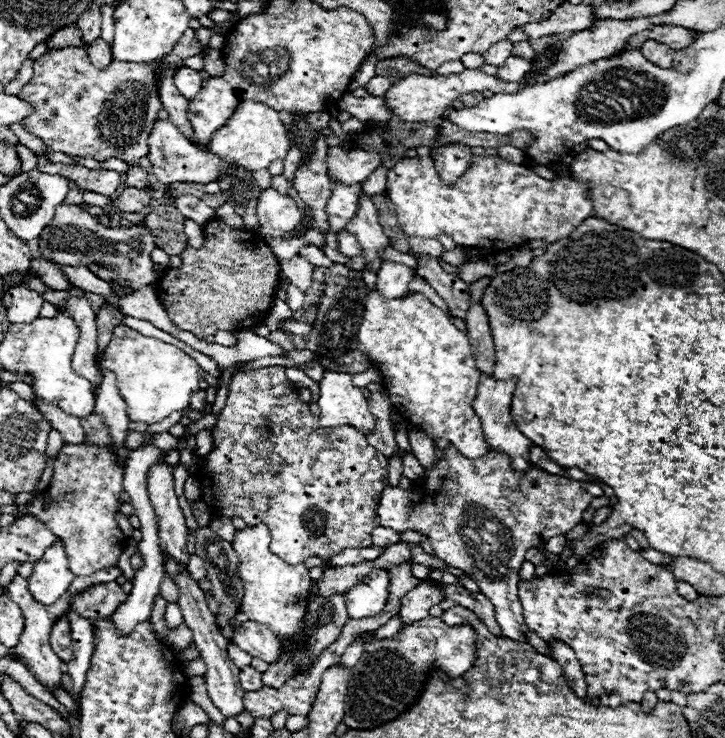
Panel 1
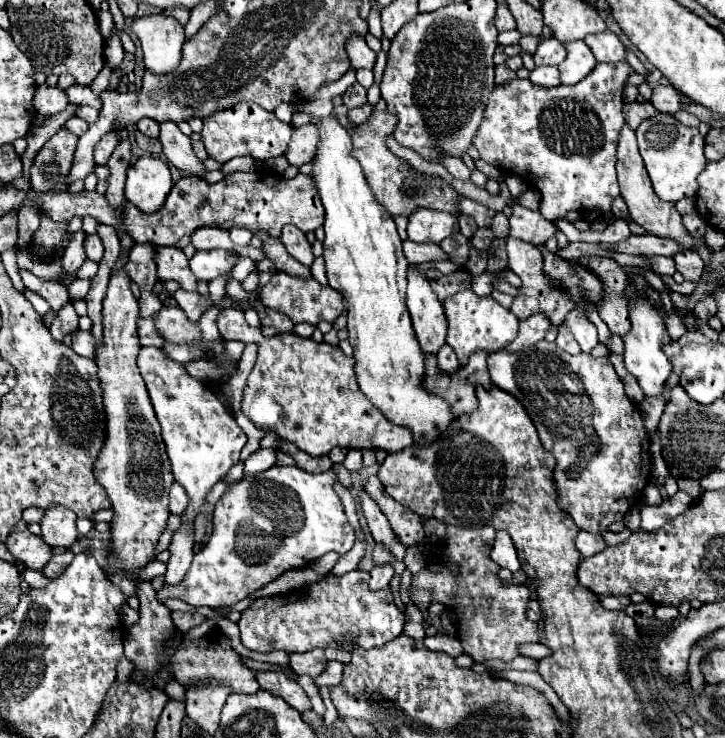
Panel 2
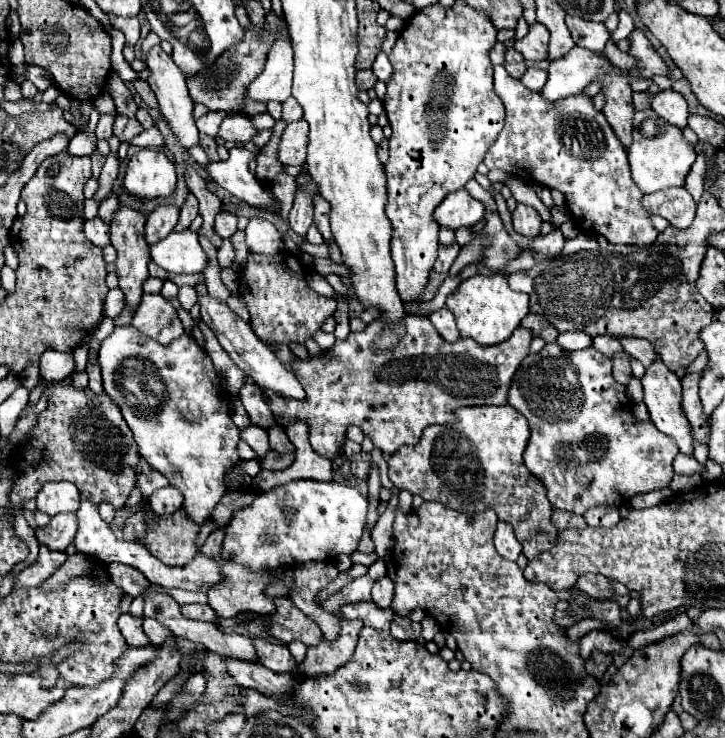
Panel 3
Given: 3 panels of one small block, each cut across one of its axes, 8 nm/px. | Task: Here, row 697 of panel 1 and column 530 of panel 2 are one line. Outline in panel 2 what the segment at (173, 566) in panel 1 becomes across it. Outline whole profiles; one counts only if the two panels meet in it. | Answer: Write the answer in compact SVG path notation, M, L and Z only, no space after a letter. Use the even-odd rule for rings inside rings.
M520 204L512 206L512 216L510 216L510 236L530 242L534 246L542 246L550 236L554 236L556 226L542 218L542 214L536 210L528 210Z

